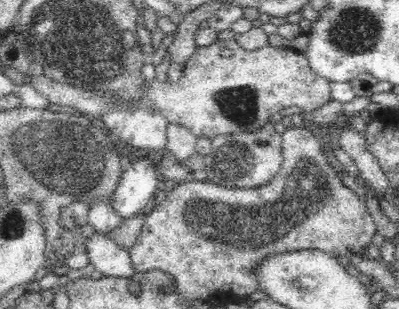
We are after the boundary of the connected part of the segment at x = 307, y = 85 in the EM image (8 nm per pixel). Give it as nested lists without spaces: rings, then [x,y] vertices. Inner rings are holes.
[[[217,40],[208,46],[198,46],[197,51],[190,55],[184,64],[184,77],[175,85],[158,82],[157,77],[148,81],[151,84],[149,97],[145,99],[147,106],[159,106],[163,109],[163,116],[175,117],[167,119],[170,123],[181,125],[193,132],[197,137],[215,137],[233,135],[233,133],[257,132],[269,121],[271,115],[285,107],[299,107],[301,111],[313,111],[325,103],[332,101],[330,81],[316,75],[308,65],[305,55],[291,47],[277,48],[273,46],[263,47],[255,51],[243,49],[239,42],[233,40]],[[221,49],[231,49],[233,55],[221,56]]]

